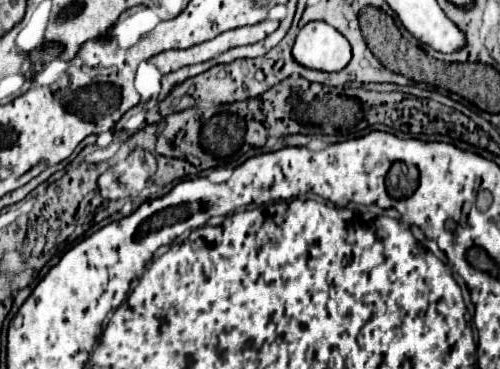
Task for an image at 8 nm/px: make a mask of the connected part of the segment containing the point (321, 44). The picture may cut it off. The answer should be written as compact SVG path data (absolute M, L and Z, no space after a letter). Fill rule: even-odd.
M308 22L296 36L292 56L298 64L322 72L340 72L352 56L348 40L326 22Z

